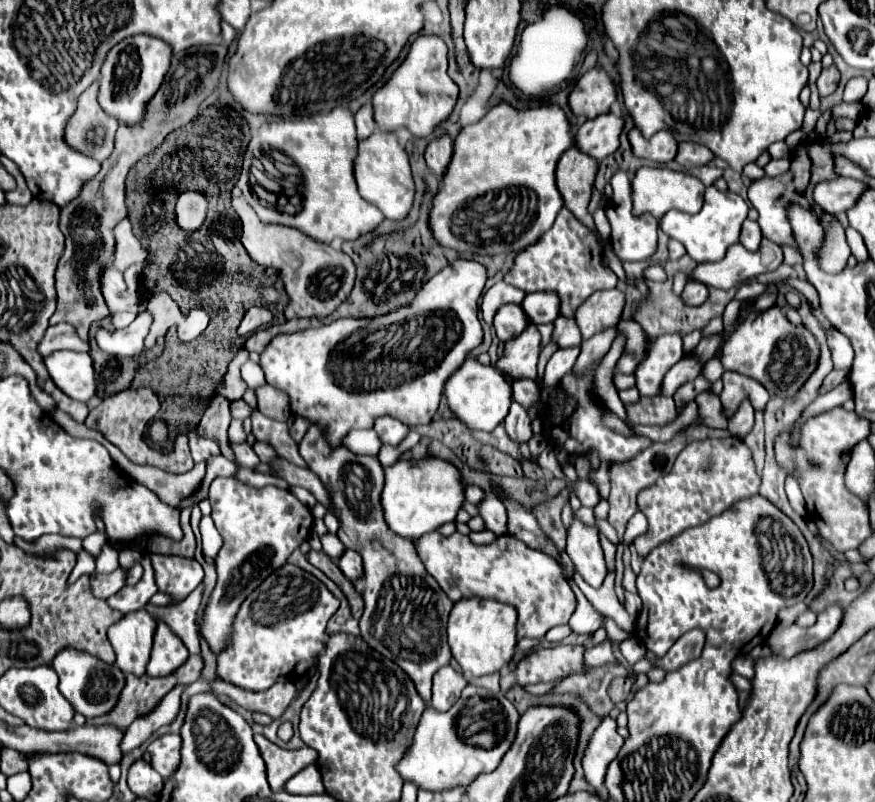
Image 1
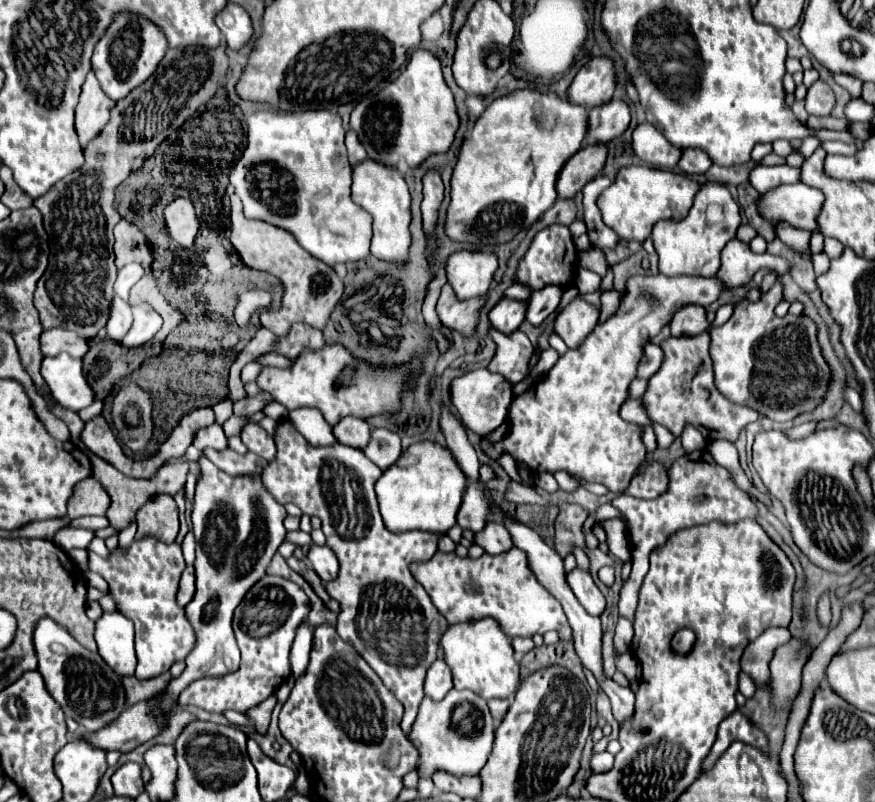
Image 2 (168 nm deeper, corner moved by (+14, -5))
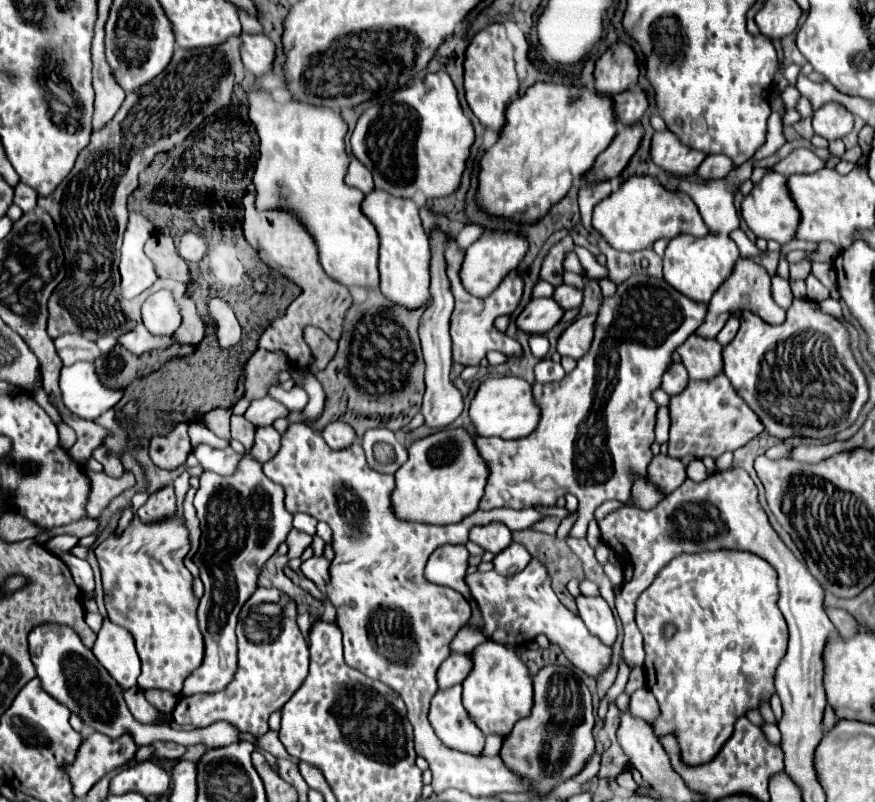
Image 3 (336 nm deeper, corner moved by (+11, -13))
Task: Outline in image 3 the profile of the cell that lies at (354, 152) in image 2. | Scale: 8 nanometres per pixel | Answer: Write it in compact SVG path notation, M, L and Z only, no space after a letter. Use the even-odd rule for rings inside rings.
M351 154L351 164L349 164L349 172L347 172L347 178L345 178L347 184L359 188L363 194L371 192L373 190L373 178L371 178L371 172Z

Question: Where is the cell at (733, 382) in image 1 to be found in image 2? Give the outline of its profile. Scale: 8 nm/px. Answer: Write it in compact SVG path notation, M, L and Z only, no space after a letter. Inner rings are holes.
M710 334L704 336L690 336L690 338L668 338L662 342L664 350L664 364L660 370L650 378L648 392L644 396L644 404L648 414L652 414L652 420L666 426L674 438L680 438L682 430L688 424L694 424L707 441L716 440L716 432L730 442L736 442L742 428L746 428L750 422L758 420L758 412L754 412L748 406L740 406L734 402L728 402L718 388L714 386L714 374L712 374L712 358L708 354Z

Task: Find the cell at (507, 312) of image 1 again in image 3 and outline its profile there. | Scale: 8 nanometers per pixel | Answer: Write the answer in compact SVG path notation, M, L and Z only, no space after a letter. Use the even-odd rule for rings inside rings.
M537 298L531 300L513 322L527 334L545 334L559 322L561 316L563 310L555 304L553 298Z

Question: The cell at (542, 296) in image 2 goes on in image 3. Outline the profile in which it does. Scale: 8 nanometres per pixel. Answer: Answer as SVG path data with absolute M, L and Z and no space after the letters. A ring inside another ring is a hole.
M557 286L555 288L555 294L553 294L553 300L567 312L567 310L573 310L573 308L579 308L581 306L581 300L583 300L583 292L573 288L573 286Z

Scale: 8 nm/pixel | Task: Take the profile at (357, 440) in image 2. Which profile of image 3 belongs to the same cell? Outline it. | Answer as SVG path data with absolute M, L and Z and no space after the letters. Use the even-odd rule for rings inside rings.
M343 422L329 424L329 426L321 432L321 436L323 436L323 440L329 444L329 448L333 448L333 450L343 450L343 448L349 448L351 444L357 442L355 430L353 430L349 424L343 424Z

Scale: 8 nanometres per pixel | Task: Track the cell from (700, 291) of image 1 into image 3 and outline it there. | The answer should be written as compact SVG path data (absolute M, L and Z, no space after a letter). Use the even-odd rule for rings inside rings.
M695 334L677 348L691 380L709 380L717 376L723 370L721 350L723 346L717 340L703 340Z

